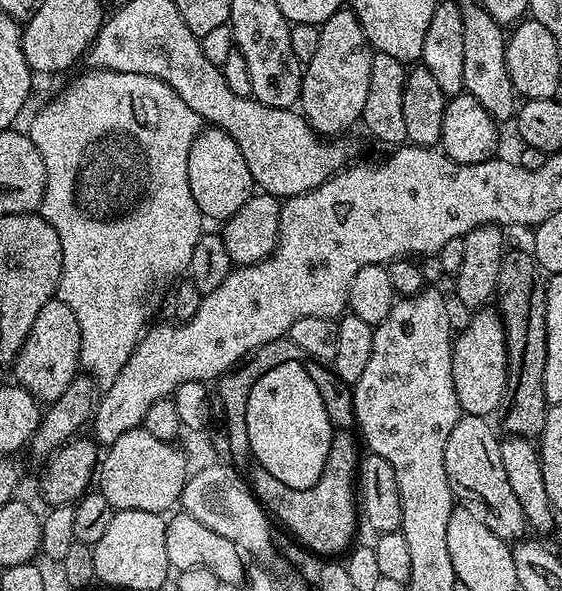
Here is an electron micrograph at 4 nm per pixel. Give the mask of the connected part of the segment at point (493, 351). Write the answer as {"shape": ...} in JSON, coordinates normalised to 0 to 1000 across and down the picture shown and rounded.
{"shape":[[[863,519],[843,528],[827,558],[811,565],[806,580],[806,646],[822,701],[868,707],[893,690],[906,633],[906,596],[899,579],[899,547],[890,528]]]}

